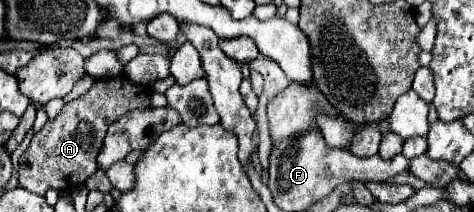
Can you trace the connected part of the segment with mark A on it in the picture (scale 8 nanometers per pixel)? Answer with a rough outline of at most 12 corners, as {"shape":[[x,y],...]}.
{"shape":[[101,79],[33,137],[19,185],[79,189],[149,87]]}

